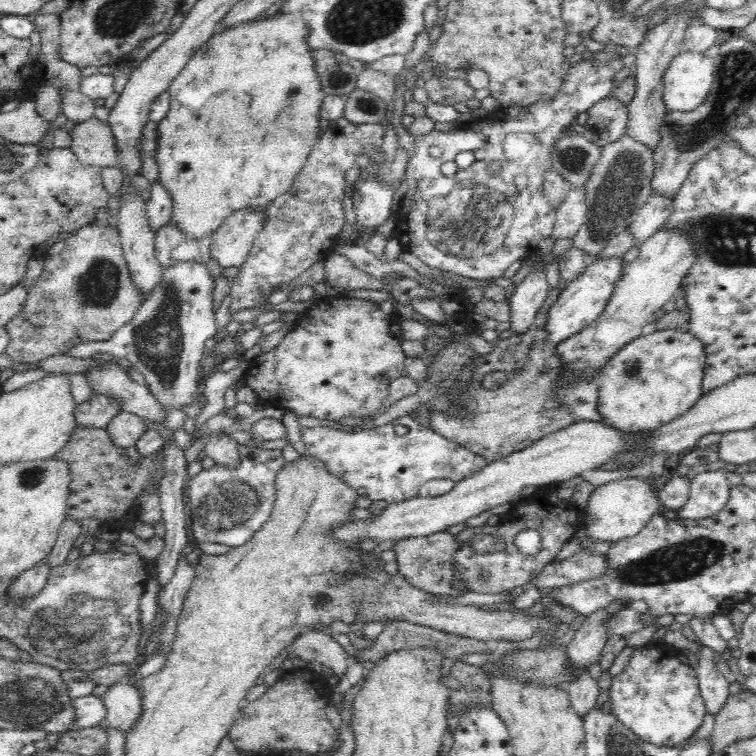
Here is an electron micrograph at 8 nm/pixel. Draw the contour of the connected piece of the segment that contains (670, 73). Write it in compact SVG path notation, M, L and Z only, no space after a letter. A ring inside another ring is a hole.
M681 51L663 76L663 100L670 111L692 112L709 96L713 85L713 53Z

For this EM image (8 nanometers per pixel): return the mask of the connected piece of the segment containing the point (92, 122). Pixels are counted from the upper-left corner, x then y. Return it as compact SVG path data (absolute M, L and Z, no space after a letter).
M93 117L78 123L71 136L71 149L80 163L100 168L118 166L116 138L108 123Z

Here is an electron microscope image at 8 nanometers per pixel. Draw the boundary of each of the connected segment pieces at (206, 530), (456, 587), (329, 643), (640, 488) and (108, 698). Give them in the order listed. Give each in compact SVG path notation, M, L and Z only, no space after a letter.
M239 445L238 451L240 462L236 468L215 464L188 480L195 545L216 542L230 547L242 546L270 518L275 501L275 478L286 463L282 451L246 445Z
M442 531L418 538L400 539L391 550L396 552L399 575L406 578L406 582L412 587L432 595L456 596L464 594L464 591L470 592L470 589L464 587L464 581L458 581L454 577L453 556L458 547L460 546L455 536Z
M322 631L304 632L291 646L294 656L307 662L316 661L332 669L342 678L348 670L348 652L332 637Z
M643 477L616 479L594 488L591 492L581 526L586 536L591 536L592 540L614 543L636 536L662 509L659 495L652 488L651 480Z
M115 682L109 685L101 699L108 711L102 726L121 729L125 736L138 724L138 718L142 716L142 702L138 688L131 684Z

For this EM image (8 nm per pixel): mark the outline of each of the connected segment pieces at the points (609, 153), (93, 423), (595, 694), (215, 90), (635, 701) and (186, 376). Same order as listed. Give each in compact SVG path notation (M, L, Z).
M626 133L620 140L601 148L600 161L585 185L588 214L586 222L574 236L574 248L580 248L596 259L597 254L608 244L608 240L627 230L632 217L640 212L640 208L653 194L653 162L653 151Z
M93 392L91 398L74 409L75 423L86 428L105 428L121 410L116 402L105 394Z
M588 671L580 674L578 680L570 682L566 691L569 694L572 709L582 718L587 716L602 699L598 680L592 679Z
M277 12L275 15L247 21L232 26L226 30L216 31L208 42L205 42L196 54L190 58L188 64L180 71L180 74L169 84L167 92L170 94L170 110L160 122L158 122L158 148L154 152L158 161L158 180L172 197L173 209L169 222L175 224L184 235L200 239L214 233L228 216L232 216L238 210L265 210L272 201L285 192L288 192L294 185L299 172L306 165L314 144L318 141L320 131L320 108L324 102L319 75L315 71L315 64L312 58L312 48L307 43L308 27L303 21L303 12Z
M652 641L634 652L623 672L611 680L604 697L612 702L611 712L640 740L653 745L680 744L692 738L706 714L696 671L680 662L681 650Z
M195 260L162 266L162 280L144 299L128 324L108 340L82 343L67 353L78 358L91 358L95 352L107 352L117 358L126 358L140 371L150 394L164 412L182 410L198 398L198 364L206 356L205 349L217 338L216 310L211 291L214 281L206 264Z

